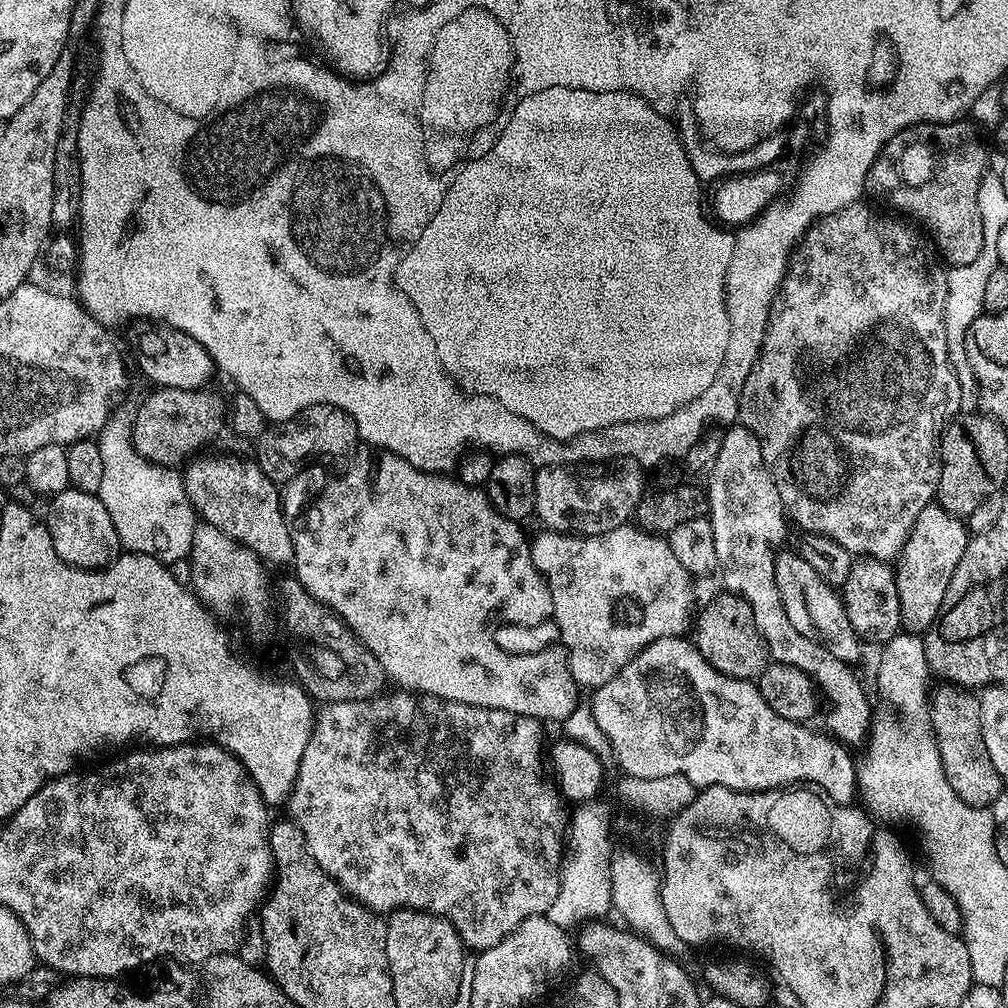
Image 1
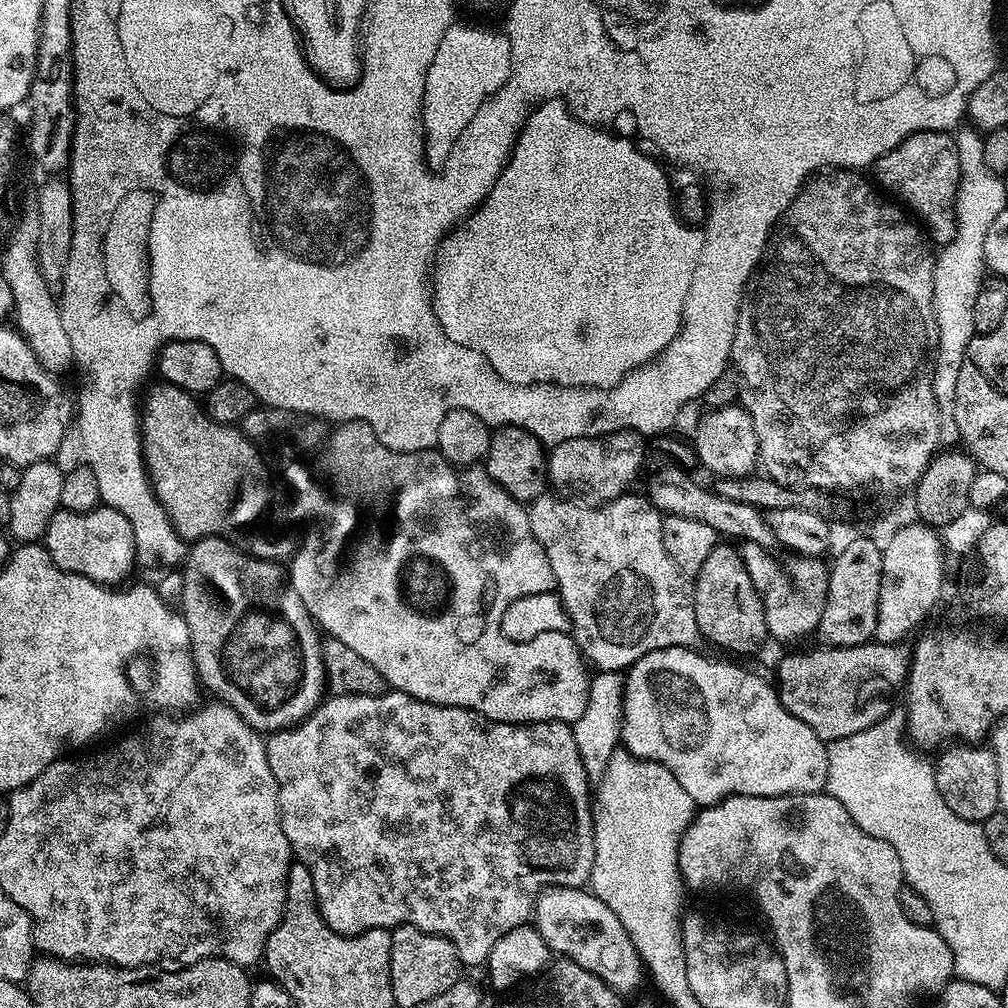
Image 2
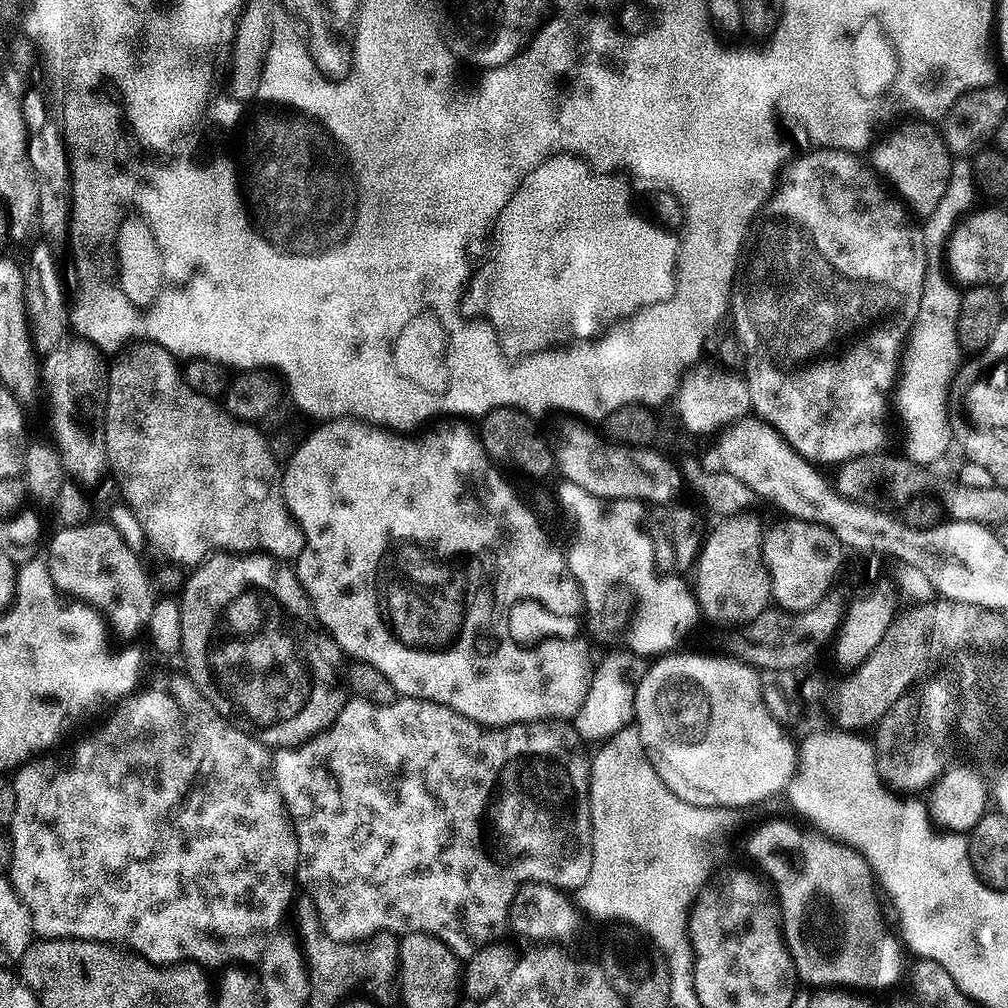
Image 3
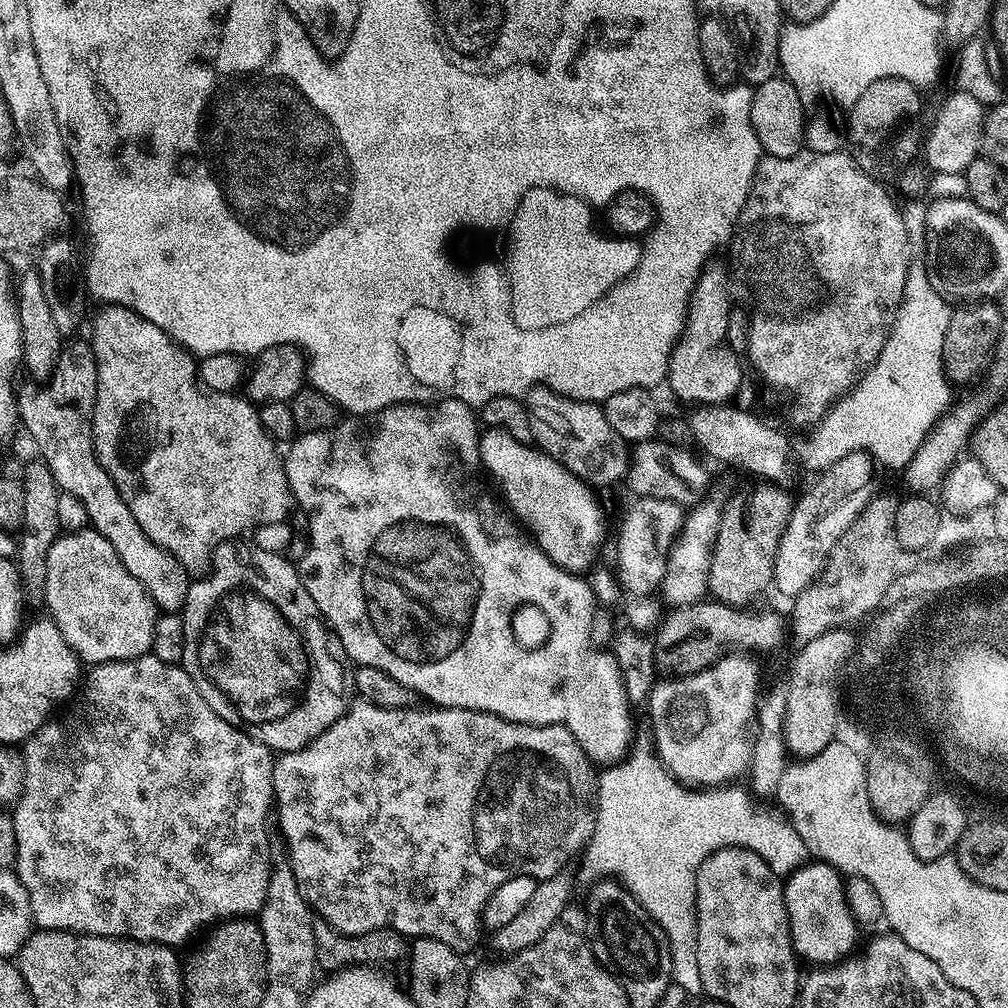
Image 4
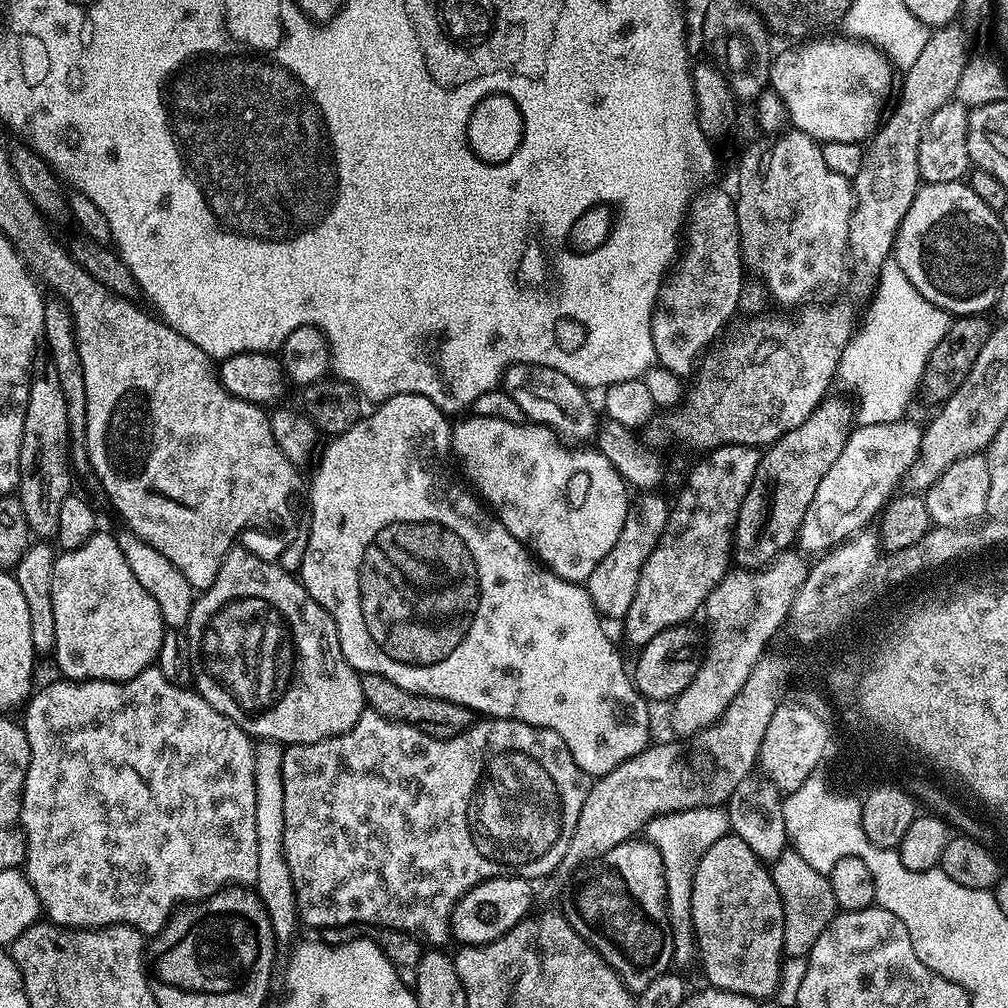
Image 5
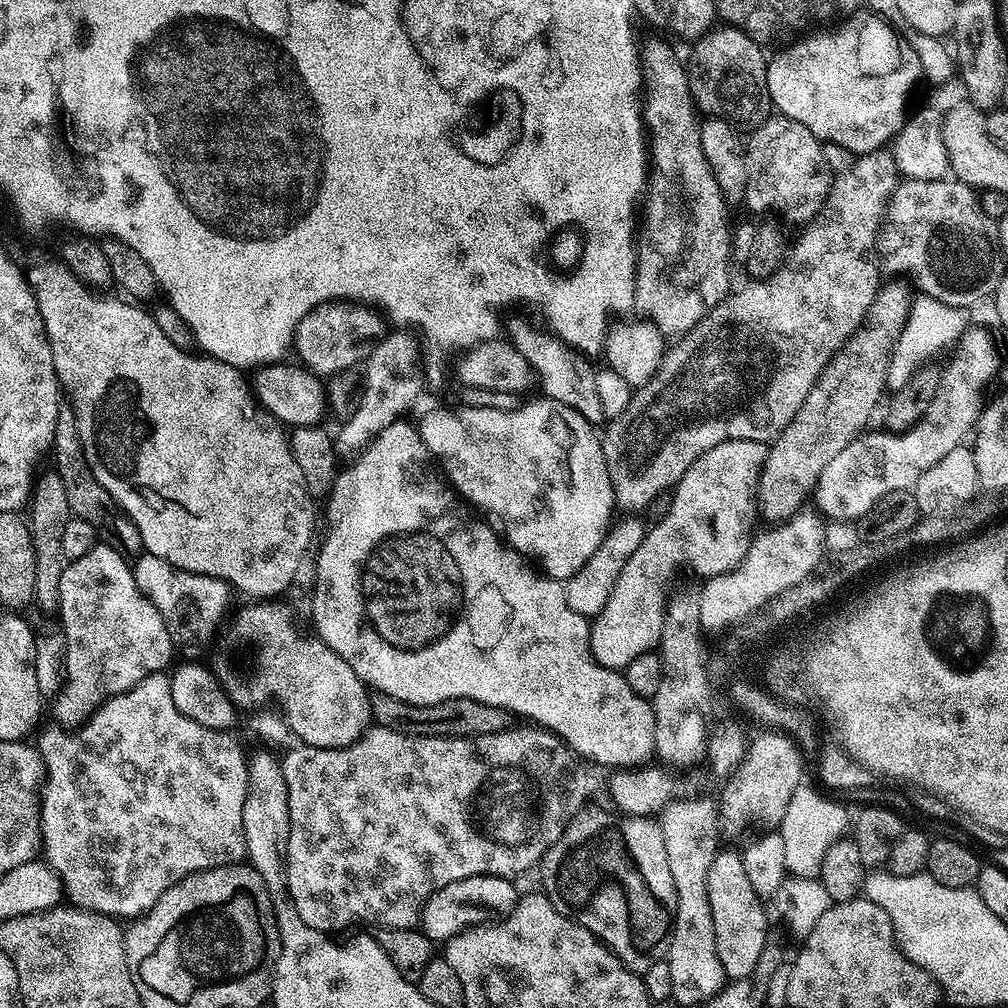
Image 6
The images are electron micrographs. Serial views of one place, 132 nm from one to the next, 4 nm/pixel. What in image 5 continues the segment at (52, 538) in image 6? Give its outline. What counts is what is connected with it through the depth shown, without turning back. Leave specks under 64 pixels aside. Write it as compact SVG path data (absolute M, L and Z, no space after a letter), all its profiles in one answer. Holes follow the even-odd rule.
M51 370L35 375L28 395L28 409L24 419L24 441L20 451L20 487L18 495L26 514L29 533L36 538L55 537L62 502L73 495L74 473L68 459L66 437L66 398L58 386L58 374Z

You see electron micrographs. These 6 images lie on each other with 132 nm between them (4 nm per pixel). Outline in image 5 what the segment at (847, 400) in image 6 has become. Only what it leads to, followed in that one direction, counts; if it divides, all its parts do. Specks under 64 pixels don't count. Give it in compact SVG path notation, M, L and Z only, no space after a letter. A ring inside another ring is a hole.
M829 394L802 426L794 426L794 430L778 438L761 455L756 480L772 484L772 501L768 504L768 521L761 526L760 537L735 545L734 560L740 563L737 565L741 569L759 570L797 543L806 510L810 510L810 502L814 502L814 493L818 491L818 482L826 478L826 470L830 470L838 454L842 454L842 446L846 446L853 427L854 420L851 415L848 417L847 402Z

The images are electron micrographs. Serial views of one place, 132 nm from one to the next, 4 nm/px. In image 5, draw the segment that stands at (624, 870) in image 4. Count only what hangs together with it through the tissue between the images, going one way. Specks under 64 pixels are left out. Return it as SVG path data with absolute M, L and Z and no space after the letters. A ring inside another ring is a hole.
M723 807L685 808L684 811L668 812L664 816L656 816L646 825L647 839L655 845L664 859L664 880L668 883L668 917L672 919L672 937L674 950L672 963L677 969L684 967L697 957L698 943L692 928L692 906L686 898L692 895L692 877L690 868L684 865L684 856L698 858L718 838L729 835L728 816ZM648 832L648 833L647 833ZM785 850L770 868L776 889L782 898L784 911L784 956L807 957L808 951L818 942L818 934L826 930L828 923L836 917L837 906L834 890L830 890L827 875L820 868L809 866L802 854Z

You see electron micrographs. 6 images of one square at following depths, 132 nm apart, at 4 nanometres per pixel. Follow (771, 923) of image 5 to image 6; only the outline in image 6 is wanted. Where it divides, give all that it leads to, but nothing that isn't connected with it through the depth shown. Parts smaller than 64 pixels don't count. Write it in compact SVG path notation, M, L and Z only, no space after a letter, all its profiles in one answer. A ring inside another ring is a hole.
M720 850L706 874L706 890L710 898L710 914L714 918L714 946L718 950L718 962L722 962L722 970L729 981L746 978L758 966L758 958L762 958L762 950L768 942L768 916L764 913L765 901L755 893L748 878L744 865L744 857L739 851L725 852Z

